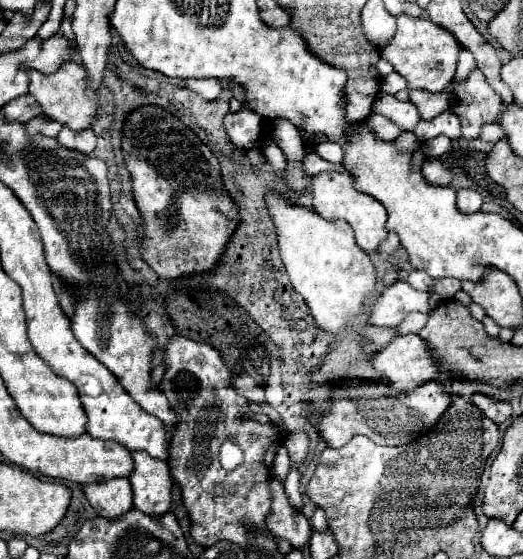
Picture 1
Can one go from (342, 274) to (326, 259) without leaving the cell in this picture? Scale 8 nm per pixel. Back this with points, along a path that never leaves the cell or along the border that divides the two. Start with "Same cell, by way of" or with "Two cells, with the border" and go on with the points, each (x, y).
Same cell, by way of (335, 264)

